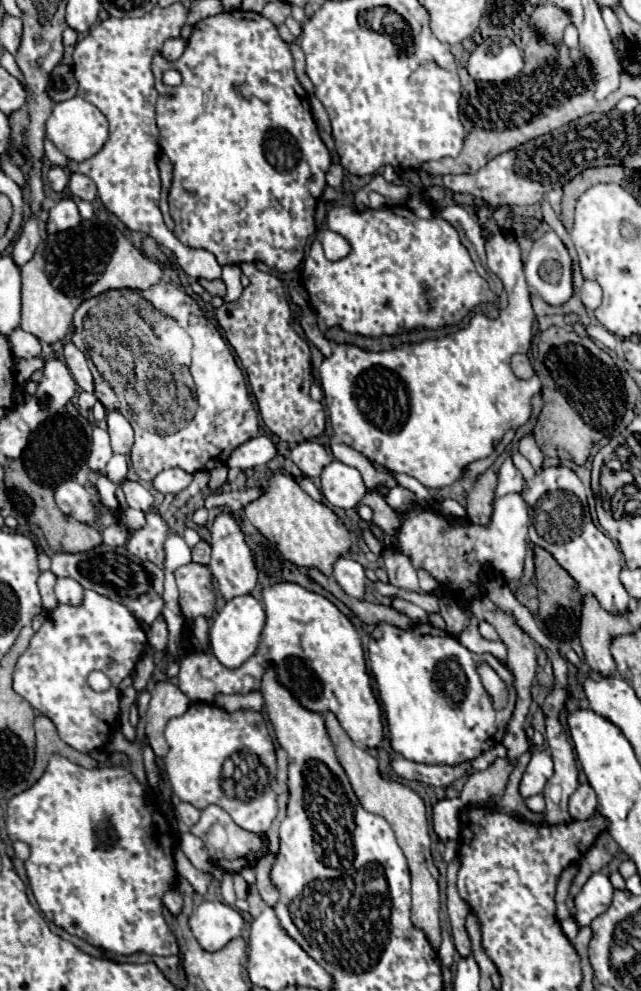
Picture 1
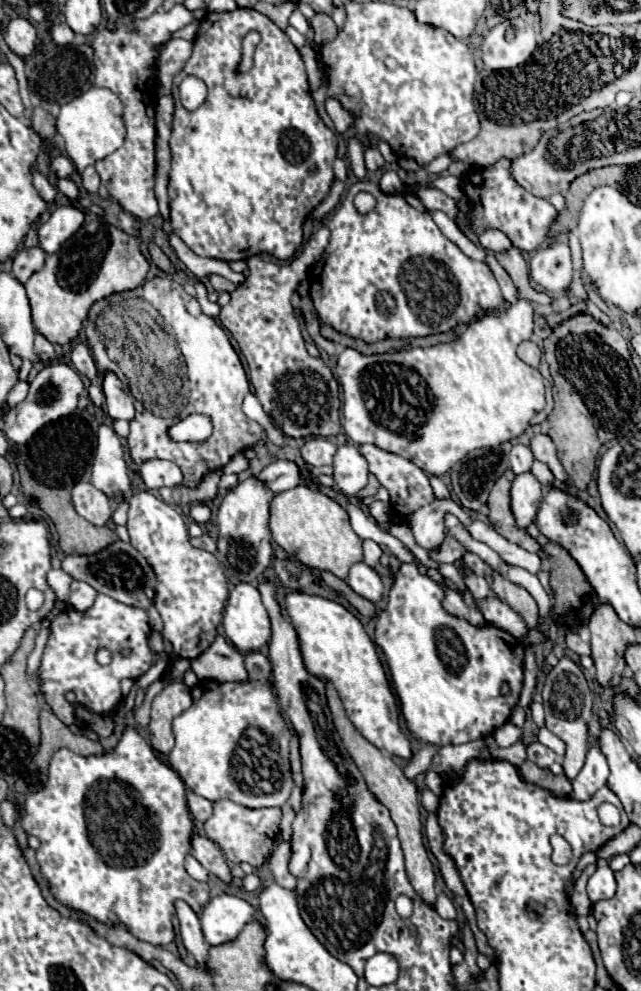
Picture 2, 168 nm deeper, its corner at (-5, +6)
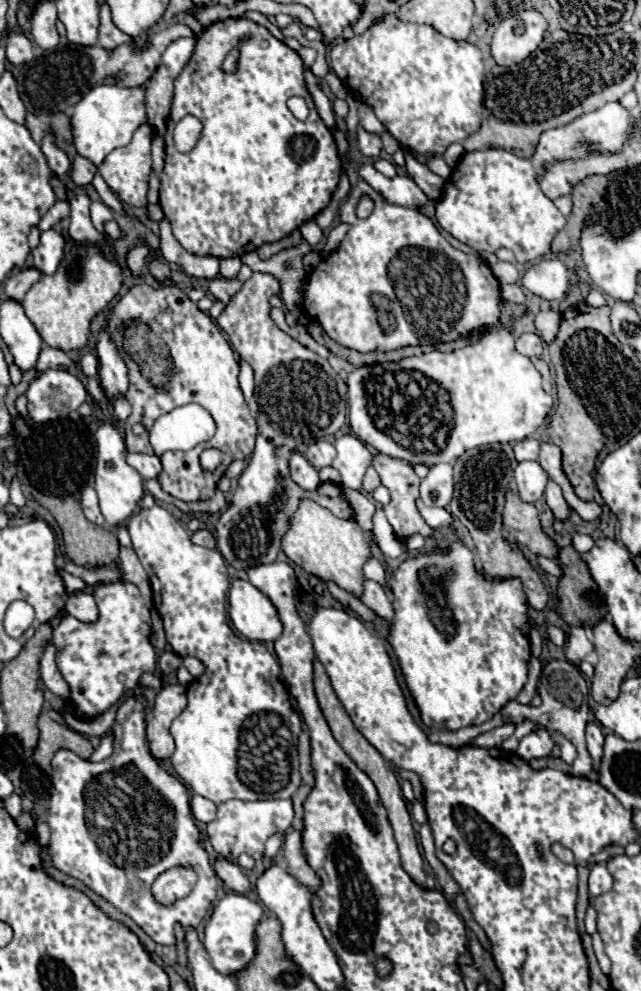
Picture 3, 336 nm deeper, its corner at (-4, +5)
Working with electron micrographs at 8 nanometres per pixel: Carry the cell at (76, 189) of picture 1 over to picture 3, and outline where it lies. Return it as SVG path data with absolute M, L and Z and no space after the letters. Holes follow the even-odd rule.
M76 155L76 157L74 157L74 163L72 163L72 171L70 171L72 181L74 181L78 187L86 187L86 185L92 183L94 175L96 175L96 165L90 163L88 159Z

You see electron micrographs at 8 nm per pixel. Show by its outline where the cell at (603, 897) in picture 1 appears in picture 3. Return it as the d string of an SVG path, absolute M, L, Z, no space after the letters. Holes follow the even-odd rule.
M596 863L590 867L590 897L598 897L612 889L612 875L606 869L606 863Z

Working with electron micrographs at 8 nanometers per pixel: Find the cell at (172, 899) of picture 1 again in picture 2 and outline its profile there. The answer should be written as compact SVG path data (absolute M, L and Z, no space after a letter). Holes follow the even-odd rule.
M177 902L177 918L181 922L181 940L187 948L187 952L195 958L195 962L199 966L207 966L207 958L209 958L209 944L205 942L205 936L201 932L201 924L197 914L185 904L185 902Z

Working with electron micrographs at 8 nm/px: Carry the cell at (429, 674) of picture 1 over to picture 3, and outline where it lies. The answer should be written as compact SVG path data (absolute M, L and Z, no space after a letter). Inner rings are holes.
M452 541L450 543L450 551L444 553L438 545L434 549L434 553L430 555L418 555L412 559L406 559L390 577L388 587L392 591L392 605L394 605L394 619L392 619L392 627L388 633L388 643L392 645L392 651L398 659L400 671L404 675L404 681L414 697L414 703L420 711L420 719L426 727L430 727L432 731L458 731L470 725L478 725L488 721L490 717L494 717L508 701L516 699L516 695L520 693L520 689L526 683L526 675L528 675L528 659L530 659L530 641L526 635L520 633L520 625L528 619L526 611L526 599L524 599L524 591L520 585L520 579L486 579L484 575L480 575L474 567L474 551L468 549L464 543L460 541Z

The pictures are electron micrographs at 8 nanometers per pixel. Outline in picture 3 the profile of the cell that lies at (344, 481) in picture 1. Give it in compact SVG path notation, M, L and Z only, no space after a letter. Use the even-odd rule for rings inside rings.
M342 435L336 439L334 445L338 451L338 457L334 459L332 467L340 473L340 479L342 479L340 483L350 489L360 489L362 477L372 461L372 453L354 435Z

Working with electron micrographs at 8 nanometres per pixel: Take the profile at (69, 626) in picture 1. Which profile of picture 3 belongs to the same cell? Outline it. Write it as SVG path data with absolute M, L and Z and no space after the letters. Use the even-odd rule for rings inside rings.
M114 583L112 587L96 587L94 599L98 605L98 619L92 623L78 621L72 615L66 615L60 625L54 629L54 645L56 645L56 665L62 677L70 685L70 701L82 717L98 717L112 703L116 703L124 691L134 691L142 673L156 671L156 651L150 643L150 611L142 601L142 595L134 583Z

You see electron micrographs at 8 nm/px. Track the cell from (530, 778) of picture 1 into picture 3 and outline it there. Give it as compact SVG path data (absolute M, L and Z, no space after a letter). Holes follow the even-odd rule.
M532 731L530 735L526 735L520 741L520 747L518 747L516 753L524 761L530 761L530 759L550 757L552 749L554 749L554 741L552 741L552 737L550 737L548 731Z

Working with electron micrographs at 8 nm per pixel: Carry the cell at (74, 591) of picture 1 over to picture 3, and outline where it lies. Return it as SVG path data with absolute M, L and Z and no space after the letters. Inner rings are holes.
M70 593L68 601L66 601L66 611L70 615L74 615L80 621L96 621L98 619L98 609L96 609L96 601L90 593Z

